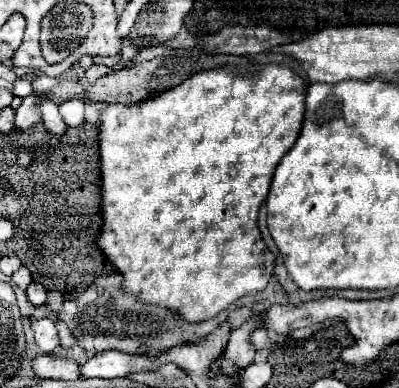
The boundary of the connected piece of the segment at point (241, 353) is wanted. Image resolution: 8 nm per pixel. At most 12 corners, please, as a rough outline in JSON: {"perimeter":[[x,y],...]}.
{"perimeter":[[253,315],[231,331],[223,357],[239,369],[253,363],[249,335],[259,327]]}

